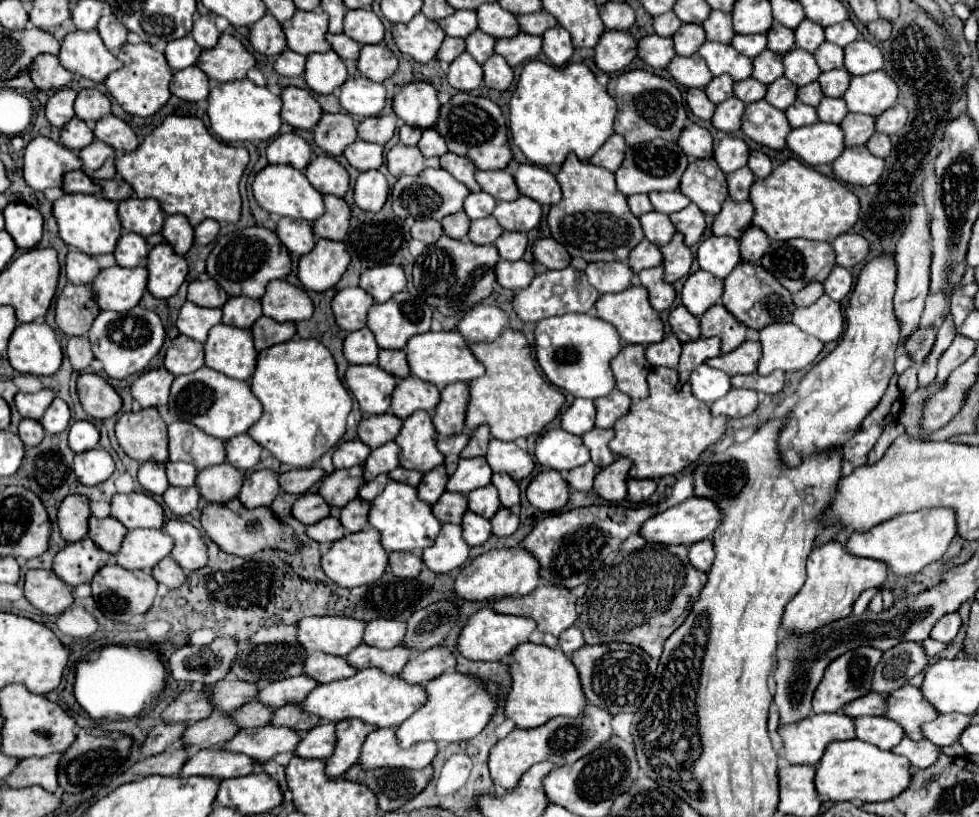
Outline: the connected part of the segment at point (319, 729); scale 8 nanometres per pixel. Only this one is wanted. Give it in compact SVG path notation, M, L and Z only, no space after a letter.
M320 724L316 728L312 728L310 732L306 732L302 736L300 746L296 748L296 754L302 758L330 758L332 752L336 748L336 732L334 732L334 724Z

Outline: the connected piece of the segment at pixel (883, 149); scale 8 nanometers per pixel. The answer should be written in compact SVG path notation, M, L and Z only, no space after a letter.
M878 132L866 142L866 146L868 146L868 150L870 150L874 156L878 156L878 158L886 158L886 156L890 154L890 148L892 148L890 138L888 138L886 134L878 134Z

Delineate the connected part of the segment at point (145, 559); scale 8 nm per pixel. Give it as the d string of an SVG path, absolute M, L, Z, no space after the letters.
M130 530L120 550L114 554L116 564L126 570L152 570L172 550L172 538L162 530Z

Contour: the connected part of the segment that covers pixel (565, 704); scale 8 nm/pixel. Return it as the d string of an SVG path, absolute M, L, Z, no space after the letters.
M524 642L508 658L512 672L512 688L504 712L516 722L518 728L538 728L556 716L580 716L586 708L586 696L580 686L576 666L560 648Z

